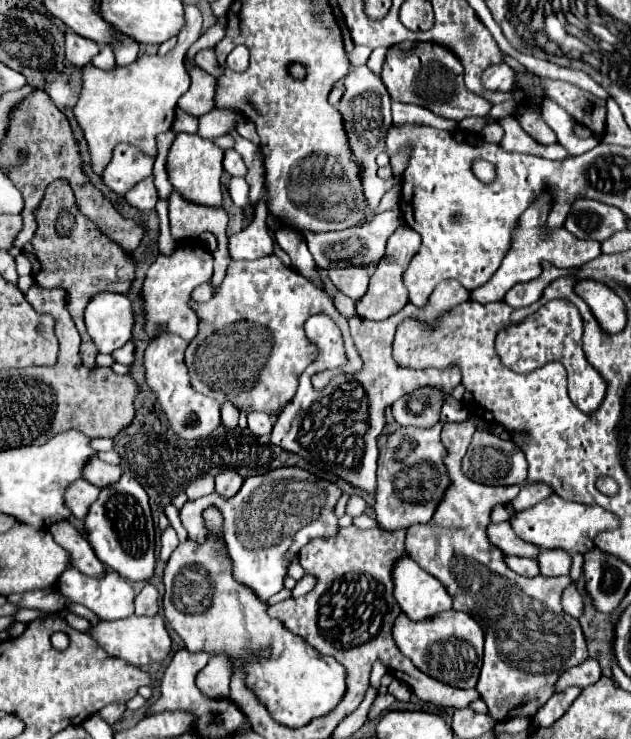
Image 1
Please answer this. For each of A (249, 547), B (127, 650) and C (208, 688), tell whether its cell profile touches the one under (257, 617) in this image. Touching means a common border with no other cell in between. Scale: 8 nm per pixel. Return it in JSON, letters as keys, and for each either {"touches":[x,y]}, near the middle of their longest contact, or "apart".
{"A":{"touches":[226,548]},"B":{"touches":[165,620]},"C":{"touches":[227,659]}}

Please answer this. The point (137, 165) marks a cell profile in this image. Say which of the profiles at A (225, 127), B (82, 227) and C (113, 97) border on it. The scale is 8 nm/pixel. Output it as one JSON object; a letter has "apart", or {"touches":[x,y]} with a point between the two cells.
{"A":"apart","B":"apart","C":{"touches":[130,144]}}

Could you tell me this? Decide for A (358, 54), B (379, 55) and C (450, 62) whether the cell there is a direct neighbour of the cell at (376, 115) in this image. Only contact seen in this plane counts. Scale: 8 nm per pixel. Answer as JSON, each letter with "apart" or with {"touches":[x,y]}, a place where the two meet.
{"A":{"touches":[358,65]},"B":{"touches":[372,70]},"C":{"touches":[384,84]}}

